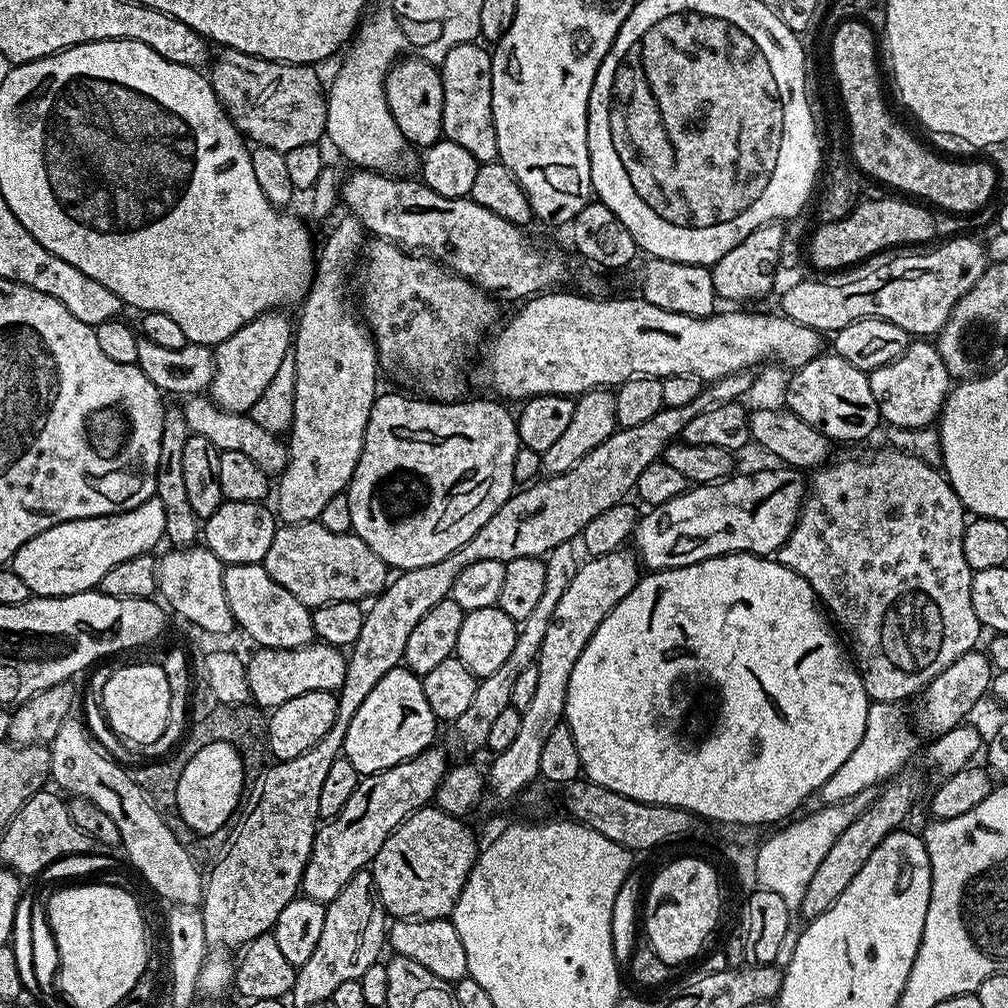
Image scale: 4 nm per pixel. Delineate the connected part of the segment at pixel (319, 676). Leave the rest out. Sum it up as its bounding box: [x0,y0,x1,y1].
[247,642,347,710]

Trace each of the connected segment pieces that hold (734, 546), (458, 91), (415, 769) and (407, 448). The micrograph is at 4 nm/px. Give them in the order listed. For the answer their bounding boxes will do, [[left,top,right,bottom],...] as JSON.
[[634,467,806,570],[439,42,498,164],[300,746,450,905],[348,395,521,566]]

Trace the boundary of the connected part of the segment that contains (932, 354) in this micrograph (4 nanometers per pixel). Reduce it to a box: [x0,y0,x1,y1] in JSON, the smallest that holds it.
[868,338,950,428]

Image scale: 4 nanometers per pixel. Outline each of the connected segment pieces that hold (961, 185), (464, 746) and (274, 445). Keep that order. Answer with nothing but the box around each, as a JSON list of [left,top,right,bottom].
[[832,20,998,212],[451,543,580,752],[183,394,288,478]]

